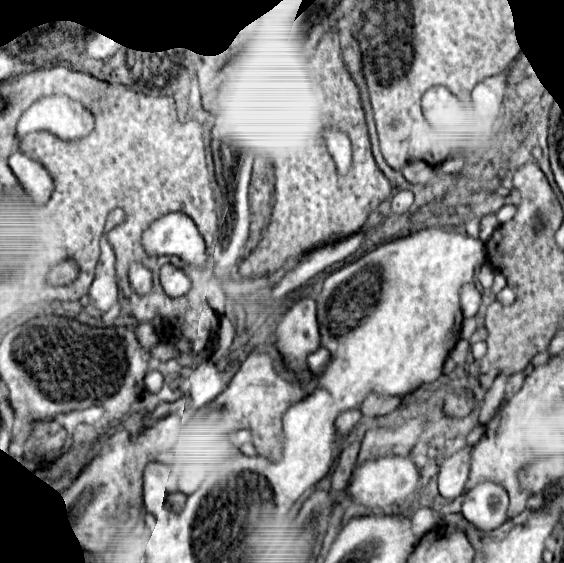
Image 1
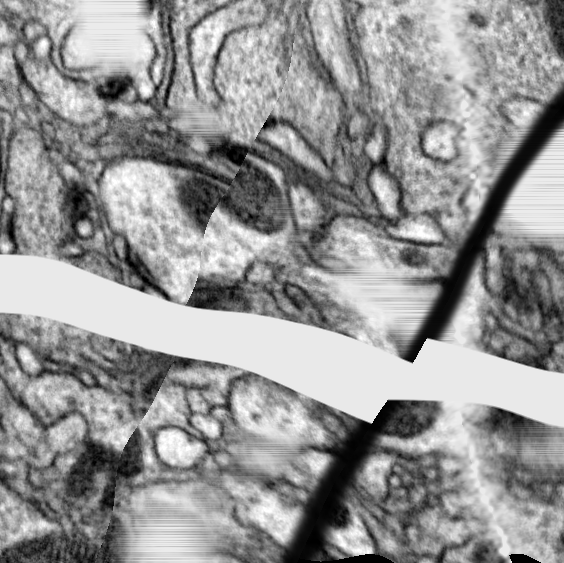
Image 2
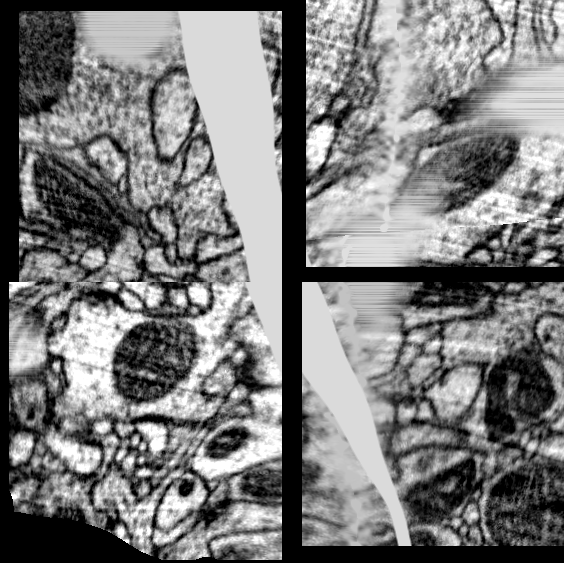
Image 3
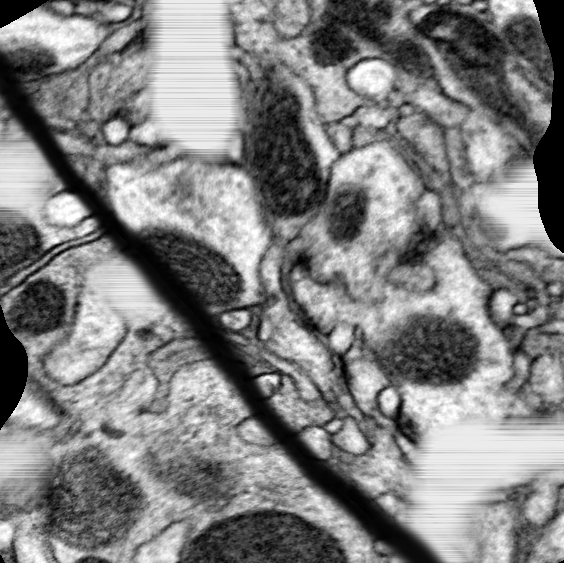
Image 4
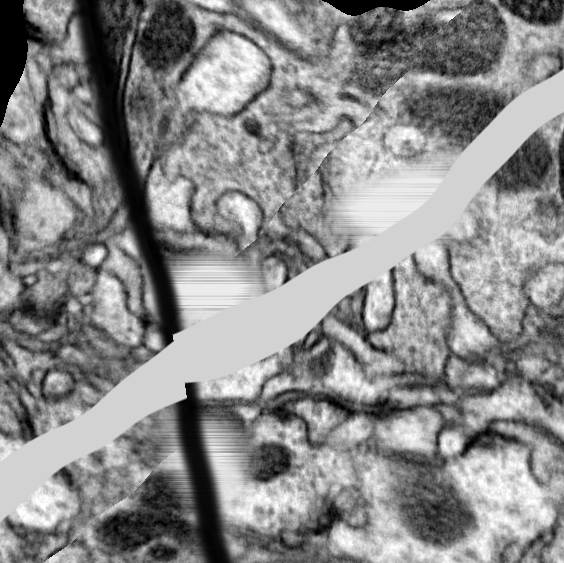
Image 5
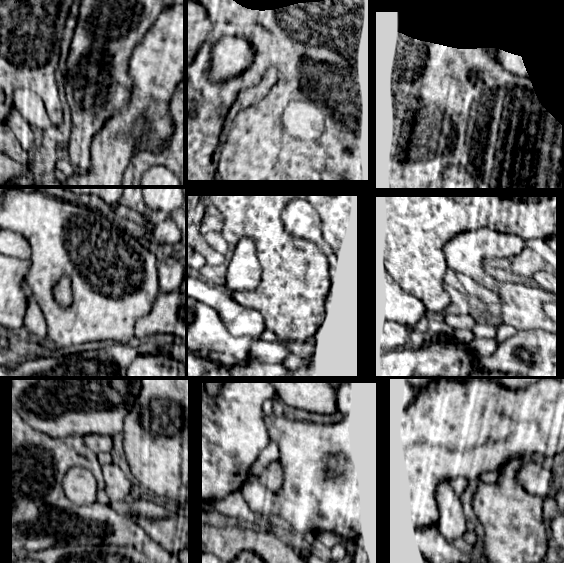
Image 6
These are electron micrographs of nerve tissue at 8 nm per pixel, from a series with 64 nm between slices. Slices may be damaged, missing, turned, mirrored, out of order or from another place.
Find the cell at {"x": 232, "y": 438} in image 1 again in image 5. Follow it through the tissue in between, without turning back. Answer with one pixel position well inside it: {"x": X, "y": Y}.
{"x": 277, "y": 481}

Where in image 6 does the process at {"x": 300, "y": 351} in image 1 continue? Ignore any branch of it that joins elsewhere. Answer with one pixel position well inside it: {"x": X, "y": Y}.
{"x": 171, "y": 273}

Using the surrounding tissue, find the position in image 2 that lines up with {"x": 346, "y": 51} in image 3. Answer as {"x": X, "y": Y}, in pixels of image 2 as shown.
{"x": 369, "y": 82}

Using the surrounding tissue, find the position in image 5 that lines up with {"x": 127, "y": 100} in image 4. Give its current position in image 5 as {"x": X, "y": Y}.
{"x": 72, "y": 275}

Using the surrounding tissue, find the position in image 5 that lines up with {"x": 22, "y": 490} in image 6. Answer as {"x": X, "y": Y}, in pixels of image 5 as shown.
{"x": 158, "y": 517}

